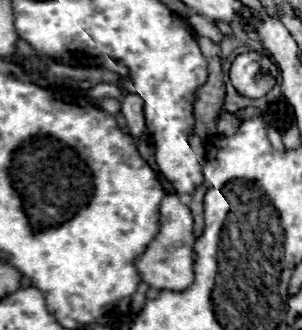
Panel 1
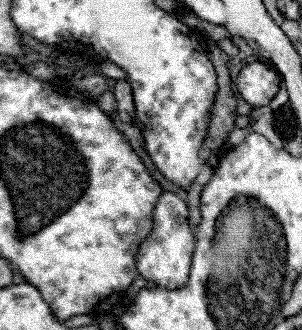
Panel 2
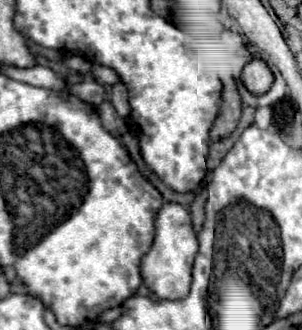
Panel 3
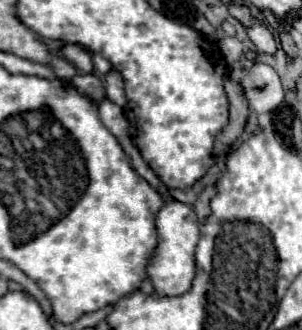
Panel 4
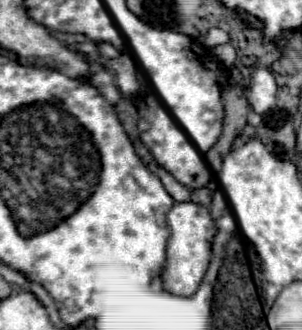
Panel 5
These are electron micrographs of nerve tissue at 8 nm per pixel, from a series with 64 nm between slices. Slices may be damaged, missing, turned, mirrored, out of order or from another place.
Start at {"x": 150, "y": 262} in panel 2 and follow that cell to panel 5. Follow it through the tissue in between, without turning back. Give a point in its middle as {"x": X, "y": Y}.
{"x": 188, "y": 253}

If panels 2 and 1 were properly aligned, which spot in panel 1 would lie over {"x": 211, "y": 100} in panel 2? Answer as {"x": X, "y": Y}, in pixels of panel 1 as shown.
{"x": 205, "y": 92}

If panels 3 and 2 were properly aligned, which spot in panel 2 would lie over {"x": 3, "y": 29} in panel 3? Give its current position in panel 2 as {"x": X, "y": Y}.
{"x": 3, "y": 22}

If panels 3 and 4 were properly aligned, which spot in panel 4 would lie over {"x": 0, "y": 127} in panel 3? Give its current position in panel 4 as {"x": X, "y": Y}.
{"x": 0, "y": 120}

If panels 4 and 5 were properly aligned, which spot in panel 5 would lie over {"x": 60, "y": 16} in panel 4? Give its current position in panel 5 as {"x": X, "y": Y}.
{"x": 68, "y": 12}

